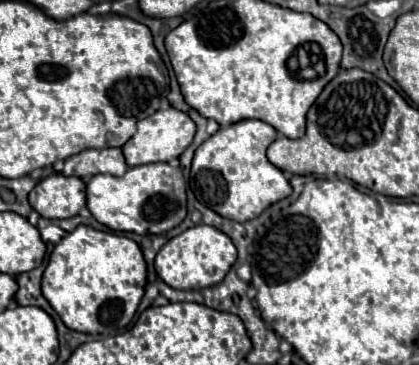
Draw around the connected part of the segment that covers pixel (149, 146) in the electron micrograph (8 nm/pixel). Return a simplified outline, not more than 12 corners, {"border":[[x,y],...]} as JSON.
{"border":[[175,108],[137,122],[123,146],[131,168],[171,162],[195,122]]}

